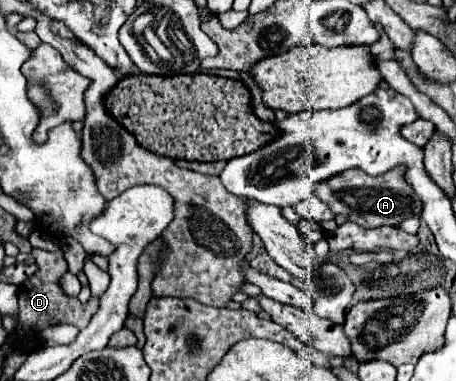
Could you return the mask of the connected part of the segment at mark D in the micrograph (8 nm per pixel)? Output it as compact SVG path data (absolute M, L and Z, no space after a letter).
M33 250L33 256L37 260L37 272L19 286L19 330L41 330L47 328L53 322L59 324L73 324L77 328L85 328L91 320L91 316L99 308L99 298L91 298L87 304L81 304L77 298L69 298L63 294L59 286L59 278L67 272L67 262L63 258L63 252L47 252L47 250Z

